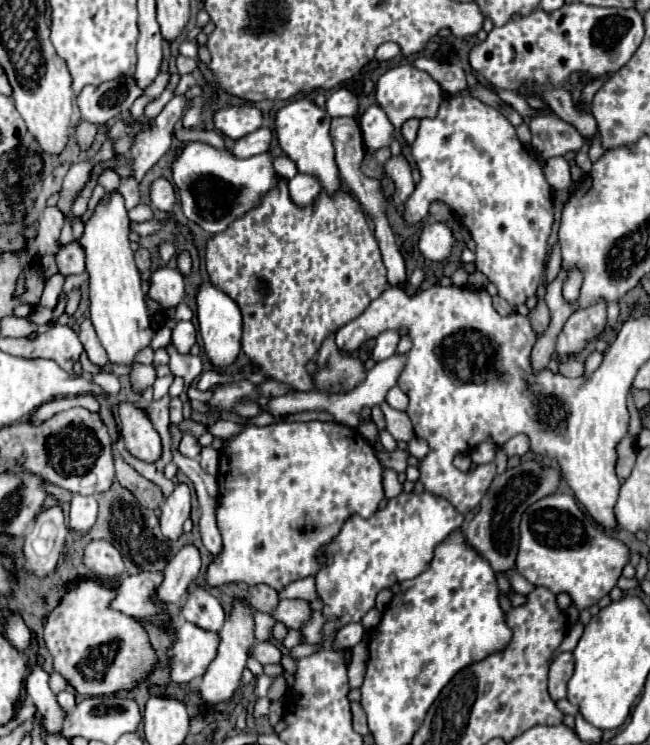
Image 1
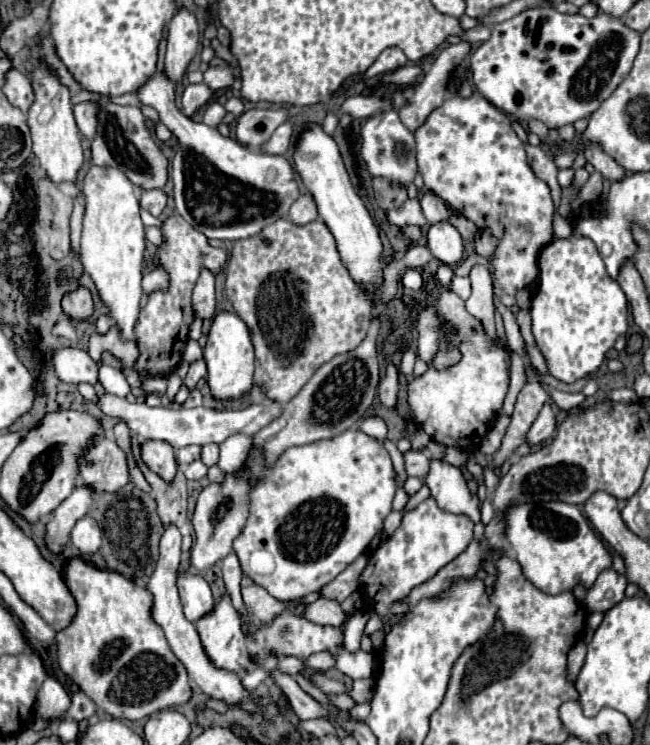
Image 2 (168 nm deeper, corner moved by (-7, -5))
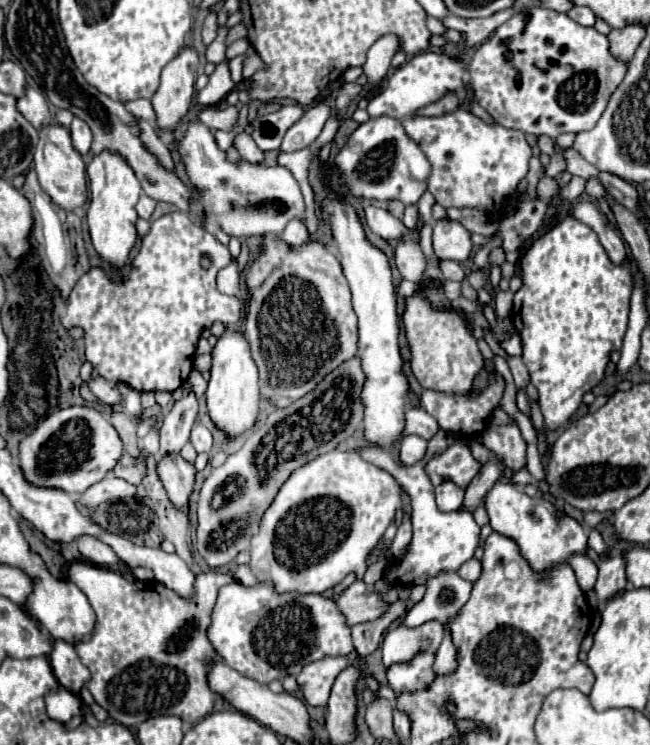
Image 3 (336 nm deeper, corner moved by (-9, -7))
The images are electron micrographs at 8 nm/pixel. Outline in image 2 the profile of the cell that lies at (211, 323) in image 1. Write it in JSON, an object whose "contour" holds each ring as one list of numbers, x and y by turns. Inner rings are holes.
{"contour":[[221,312,213,318,211,332,205,344,205,364,207,364,207,384,215,400,221,400,221,402,241,400,251,390,253,368,255,368,253,344,245,322,237,314]]}

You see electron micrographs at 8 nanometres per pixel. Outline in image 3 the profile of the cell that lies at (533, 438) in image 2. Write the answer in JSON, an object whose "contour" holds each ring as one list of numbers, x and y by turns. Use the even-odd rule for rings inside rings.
{"contour":[[567,216,559,224,547,228,527,248,521,258,521,278,523,286,515,294,511,320,523,338,523,362,531,374,531,382,539,390,545,428,557,430,577,412,583,394,603,380,611,352,621,350,633,288,631,264,615,266,603,250,597,234,587,224]]}

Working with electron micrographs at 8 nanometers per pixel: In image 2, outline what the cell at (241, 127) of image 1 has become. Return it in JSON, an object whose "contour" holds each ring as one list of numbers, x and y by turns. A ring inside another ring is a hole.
{"contour":[[287,108,247,110,237,120,237,128,235,128,237,140,249,148,259,148,271,138,277,126,281,126,285,120,287,120]]}

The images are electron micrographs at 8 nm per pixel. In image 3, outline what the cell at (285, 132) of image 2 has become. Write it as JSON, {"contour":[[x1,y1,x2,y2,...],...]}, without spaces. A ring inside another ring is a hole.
{"contour":[[321,102,313,108,309,108,303,114,303,118,287,130,283,144,281,144,281,150,283,152,295,152,295,150,301,150,301,148,307,148,309,144,313,144,315,138,321,134,321,128,327,122,327,118,329,118,329,106,327,104]]}

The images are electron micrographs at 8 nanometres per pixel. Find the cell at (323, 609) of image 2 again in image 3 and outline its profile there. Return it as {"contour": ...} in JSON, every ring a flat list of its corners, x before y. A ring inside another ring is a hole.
{"contour":[[355,580,341,596,337,596,335,604,339,612,345,616,347,626,379,618,387,610,387,604,381,602,379,596,389,588,391,584,385,580,379,580,373,586,365,584,363,580]]}

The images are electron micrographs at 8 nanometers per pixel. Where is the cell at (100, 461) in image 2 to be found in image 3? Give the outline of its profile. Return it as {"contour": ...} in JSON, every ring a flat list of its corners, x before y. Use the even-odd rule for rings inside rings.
{"contour":[[123,452,121,460,113,468,113,476,123,478,123,480,127,480,127,482,131,482,131,484,137,486,137,484,141,484,143,476,145,476,145,460,143,458,135,460,127,452]]}

